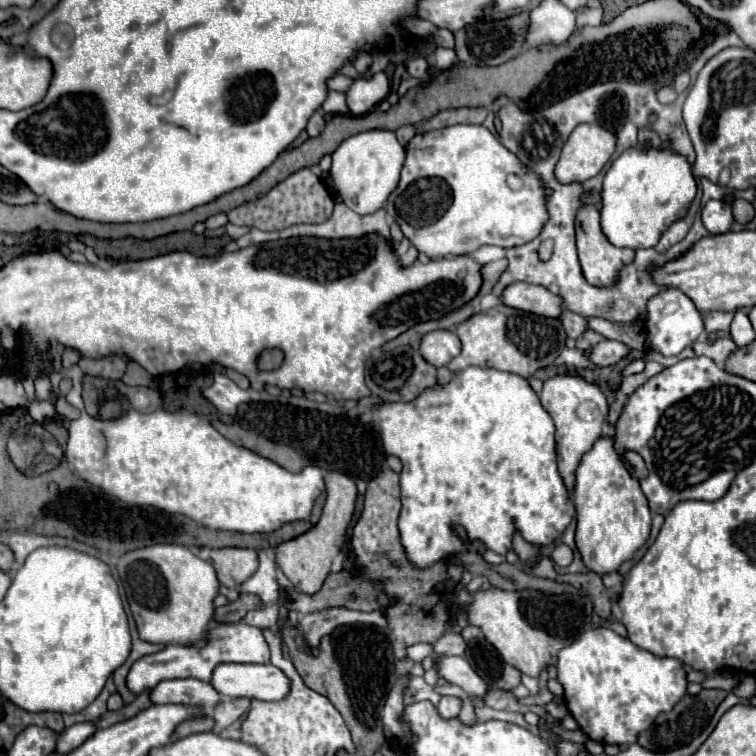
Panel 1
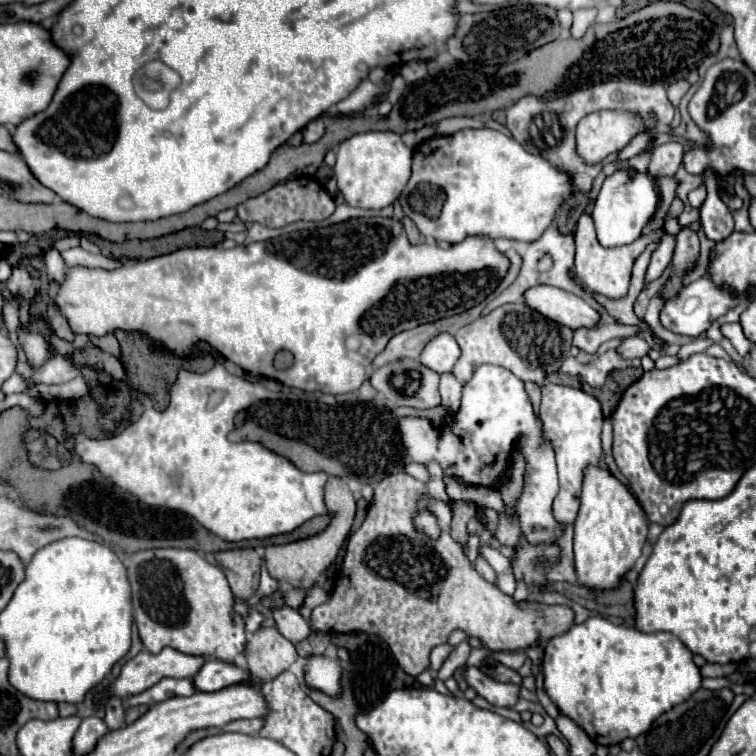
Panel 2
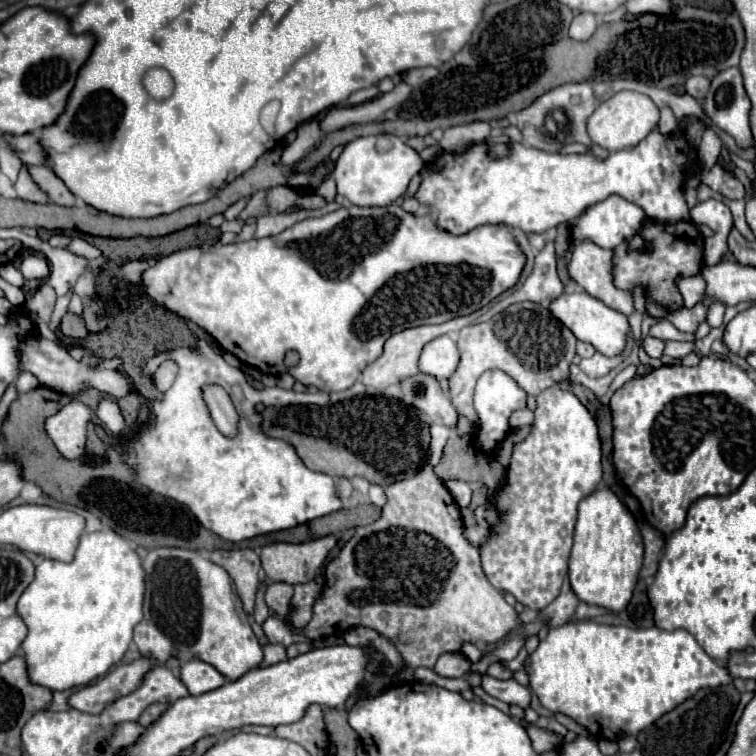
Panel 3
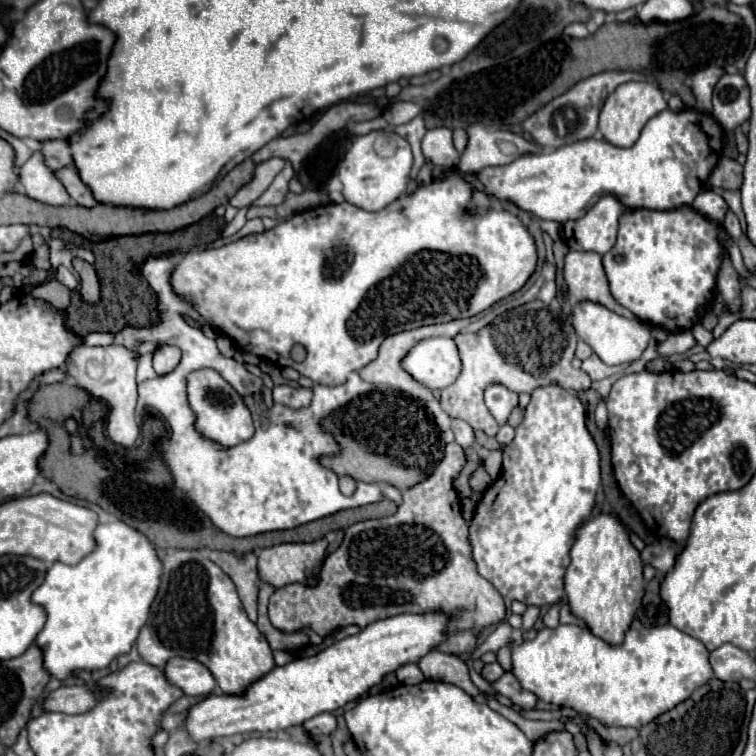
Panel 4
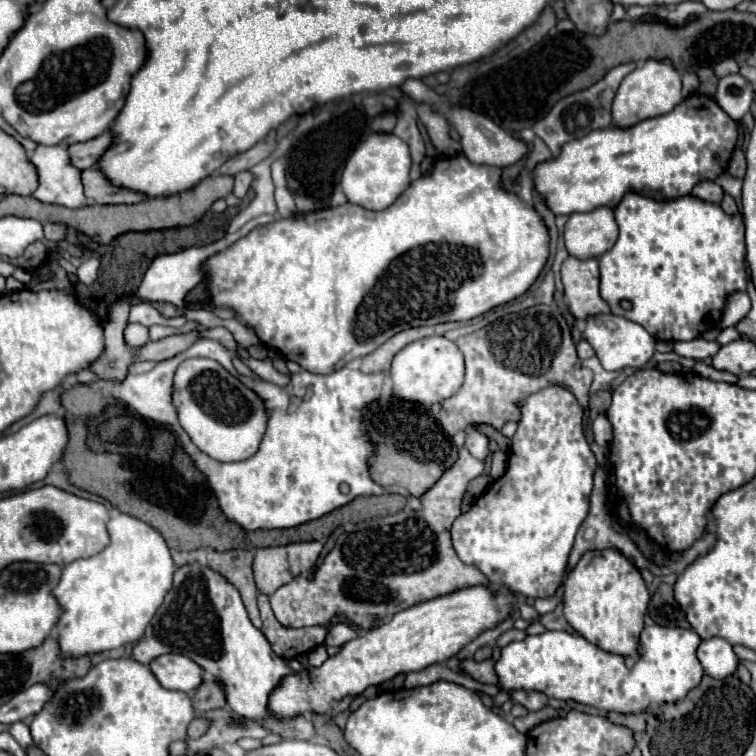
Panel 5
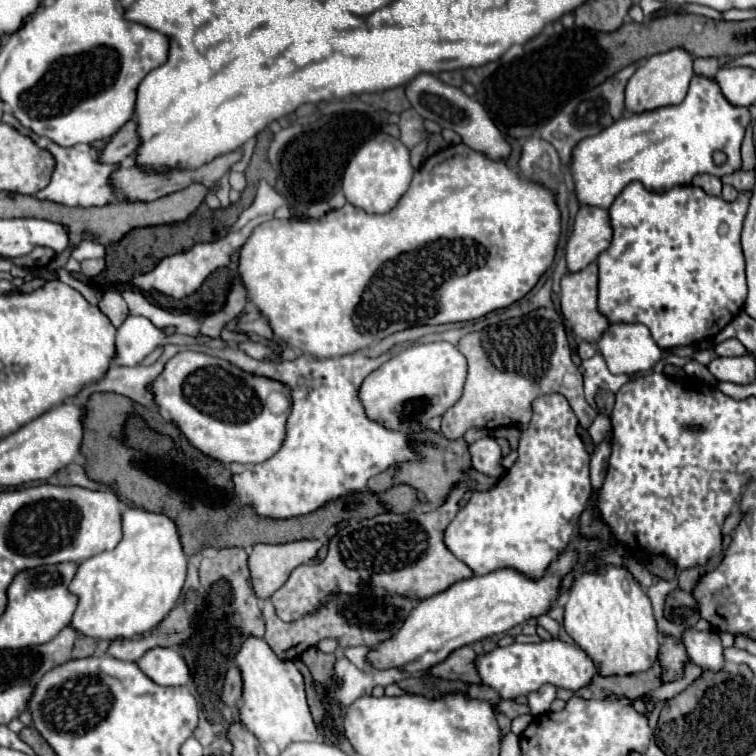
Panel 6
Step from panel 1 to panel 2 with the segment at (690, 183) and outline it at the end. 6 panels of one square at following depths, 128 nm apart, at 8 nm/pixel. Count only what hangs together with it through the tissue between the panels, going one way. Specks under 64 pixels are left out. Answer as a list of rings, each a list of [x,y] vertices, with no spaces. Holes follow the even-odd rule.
[[[626,166],[622,170],[616,170],[610,174],[596,198],[592,218],[598,234],[598,242],[604,248],[614,248],[633,243],[637,240],[642,232],[641,230],[650,222],[654,212],[660,206],[660,198],[654,192],[654,180],[646,172],[638,172],[632,166]],[[665,234],[656,250],[652,253],[650,265],[645,274],[645,286],[658,279],[670,263],[676,245],[676,237]]]

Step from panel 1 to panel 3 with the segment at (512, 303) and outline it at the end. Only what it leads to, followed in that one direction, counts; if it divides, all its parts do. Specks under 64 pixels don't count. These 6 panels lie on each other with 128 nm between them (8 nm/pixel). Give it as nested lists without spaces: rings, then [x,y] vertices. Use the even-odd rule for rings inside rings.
[[[564,292],[550,300],[550,312],[556,316],[566,328],[574,332],[574,336],[582,342],[590,342],[598,352],[604,356],[616,356],[622,352],[626,334],[628,334],[628,318],[612,308],[608,308],[604,302],[588,296],[586,292]]]

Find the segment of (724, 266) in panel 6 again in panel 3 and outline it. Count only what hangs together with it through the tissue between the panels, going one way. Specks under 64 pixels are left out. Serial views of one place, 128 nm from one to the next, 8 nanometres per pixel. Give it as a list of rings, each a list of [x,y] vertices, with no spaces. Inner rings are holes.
[[[648,220],[644,228],[640,230],[640,236],[646,240],[648,248],[642,252],[628,252],[626,242],[620,244],[614,250],[614,274],[616,274],[616,286],[622,290],[632,290],[634,284],[640,284],[646,288],[648,294],[652,294],[658,302],[662,302],[666,308],[676,310],[682,306],[682,298],[674,286],[674,280],[678,274],[690,276],[696,274],[704,260],[702,260],[702,236],[692,226],[692,222],[678,222],[678,224],[660,224]]]

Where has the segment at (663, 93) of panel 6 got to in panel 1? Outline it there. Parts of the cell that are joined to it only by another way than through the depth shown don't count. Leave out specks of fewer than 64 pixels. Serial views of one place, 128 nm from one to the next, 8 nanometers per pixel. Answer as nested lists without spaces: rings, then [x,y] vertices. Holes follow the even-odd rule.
[[[580,124],[570,134],[556,162],[556,178],[560,184],[586,182],[596,176],[614,154],[616,134],[598,124]]]

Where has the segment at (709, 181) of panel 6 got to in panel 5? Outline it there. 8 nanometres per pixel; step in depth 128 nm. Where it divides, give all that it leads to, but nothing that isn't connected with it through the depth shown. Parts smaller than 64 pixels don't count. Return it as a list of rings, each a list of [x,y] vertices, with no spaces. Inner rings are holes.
[[[700,182],[700,184],[692,190],[692,194],[694,194],[696,198],[700,198],[700,200],[704,200],[704,202],[712,202],[712,204],[720,204],[720,202],[722,202],[722,196],[724,196],[722,188],[716,186],[714,182]]]

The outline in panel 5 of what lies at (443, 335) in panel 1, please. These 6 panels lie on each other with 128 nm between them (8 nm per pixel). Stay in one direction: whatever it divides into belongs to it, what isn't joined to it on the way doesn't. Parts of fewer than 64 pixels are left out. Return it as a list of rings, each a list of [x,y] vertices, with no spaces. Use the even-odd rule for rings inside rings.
[[[428,336],[404,346],[392,360],[390,376],[394,382],[394,394],[402,400],[434,404],[452,396],[464,380],[464,358],[458,346],[444,336]]]

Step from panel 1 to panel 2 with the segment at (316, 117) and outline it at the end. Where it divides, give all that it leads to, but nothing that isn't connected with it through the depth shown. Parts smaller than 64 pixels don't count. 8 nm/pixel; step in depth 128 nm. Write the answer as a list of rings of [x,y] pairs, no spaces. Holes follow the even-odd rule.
[[[322,118],[312,120],[310,124],[306,124],[306,126],[304,126],[302,134],[304,134],[304,142],[308,142],[308,144],[310,144],[310,142],[320,140],[320,138],[322,138],[322,134],[324,134],[324,120],[322,120]]]

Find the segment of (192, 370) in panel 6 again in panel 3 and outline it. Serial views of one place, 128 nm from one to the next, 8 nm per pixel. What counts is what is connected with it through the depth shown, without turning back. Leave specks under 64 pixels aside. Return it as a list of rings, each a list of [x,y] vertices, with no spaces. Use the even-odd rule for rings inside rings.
[[[206,386],[204,388],[204,398],[210,406],[212,418],[218,426],[218,430],[226,436],[234,436],[236,434],[236,410],[228,398],[228,394],[220,388],[220,386]]]

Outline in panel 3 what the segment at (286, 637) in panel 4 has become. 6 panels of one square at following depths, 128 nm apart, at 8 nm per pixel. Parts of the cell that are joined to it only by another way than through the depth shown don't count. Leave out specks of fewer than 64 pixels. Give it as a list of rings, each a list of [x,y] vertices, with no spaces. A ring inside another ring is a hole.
[[[260,586],[258,588],[258,596],[256,596],[256,612],[254,612],[254,618],[256,618],[258,624],[262,624],[268,618],[268,614],[270,614],[270,610],[264,604],[264,586]]]

